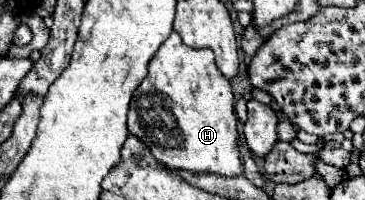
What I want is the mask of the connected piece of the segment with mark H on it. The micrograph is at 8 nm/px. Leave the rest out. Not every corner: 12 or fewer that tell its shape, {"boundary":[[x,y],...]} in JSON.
{"boundary":[[162,43],[128,129],[158,163],[244,175],[210,49]]}

